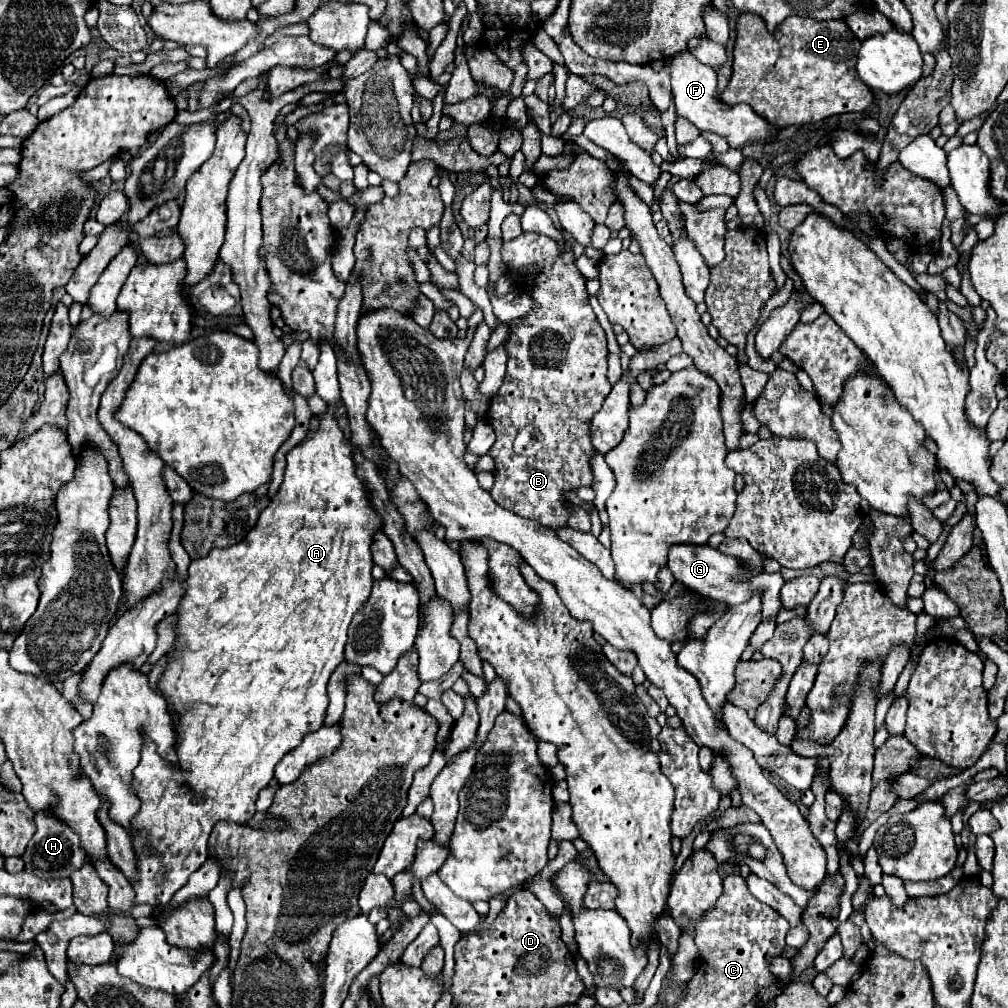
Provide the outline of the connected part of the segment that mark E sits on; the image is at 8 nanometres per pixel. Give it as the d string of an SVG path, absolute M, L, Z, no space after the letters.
M742 14L736 22L732 78L720 100L728 106L748 104L778 128L818 122L844 112L862 112L872 104L872 94L856 74L858 50L860 40L844 20L816 22L788 16L770 34L760 16Z

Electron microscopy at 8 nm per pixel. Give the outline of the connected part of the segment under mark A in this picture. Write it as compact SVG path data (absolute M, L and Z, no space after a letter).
M328 408L328 414L320 414L318 420L320 420L318 432L312 438L302 440L286 456L284 482L282 482L280 490L276 492L276 496L272 498L272 502L268 504L268 508L264 508L264 512L260 512L260 520L256 522L256 528L252 528L252 532L248 532L248 536L240 544L234 544L228 548L214 548L206 558L192 560L190 568L188 568L188 580L186 580L188 592L176 610L176 616L178 616L176 642L174 642L172 650L166 654L168 664L166 664L160 680L156 682L160 694L168 700L168 704L174 708L174 712L180 718L178 724L174 724L176 756L178 756L180 770L176 772L168 760L160 758L158 752L154 752L154 742L144 738L142 760L132 772L132 792L136 792L136 796L140 798L140 810L136 812L136 816L130 822L132 834L136 834L136 836L132 836L132 850L136 854L138 876L134 880L130 880L130 884L136 892L136 896L134 896L136 906L150 904L152 908L158 908L158 906L168 904L168 900L188 882L190 874L196 872L206 862L206 858L208 858L206 842L208 842L208 836L210 836L212 828L216 826L216 822L230 820L236 824L246 824L256 812L254 802L256 802L260 790L264 790L268 786L268 782L274 778L274 766L282 760L284 754L294 750L306 734L316 732L324 724L324 714L328 708L326 684L328 684L332 672L336 670L336 666L344 660L344 644L346 644L346 632L348 632L350 620L364 606L364 600L368 600L368 592L372 590L370 546L372 546L374 532L380 530L382 524L380 524L380 516L372 510L372 506L368 502L366 488L364 488L362 480L358 480L358 476L356 476L352 448L344 440L344 434L334 418L334 410Z

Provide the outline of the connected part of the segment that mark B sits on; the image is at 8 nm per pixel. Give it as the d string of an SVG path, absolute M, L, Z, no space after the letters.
M522 232L512 242L504 242L502 260L508 270L516 270L534 262L538 264L538 270L528 278L534 298L534 312L526 318L510 322L512 332L506 340L506 378L498 394L492 396L490 408L486 412L486 420L496 432L496 442L488 452L496 462L496 482L490 494L500 506L512 508L514 514L534 518L536 522L550 528L558 528L566 526L570 514L570 510L564 506L564 492L592 484L590 456L594 454L594 448L590 444L590 420L602 408L606 396L612 390L606 378L606 334L598 324L592 306L588 304L586 278L576 268L576 258L570 246L566 246L564 256L560 256L558 244L552 238Z

